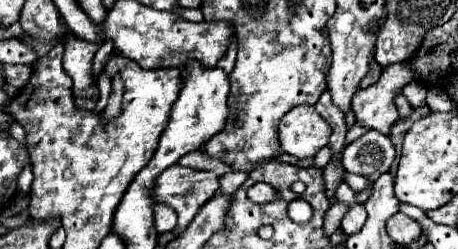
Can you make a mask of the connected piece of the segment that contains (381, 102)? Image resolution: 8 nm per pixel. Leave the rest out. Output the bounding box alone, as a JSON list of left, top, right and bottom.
[351,63,411,135]

